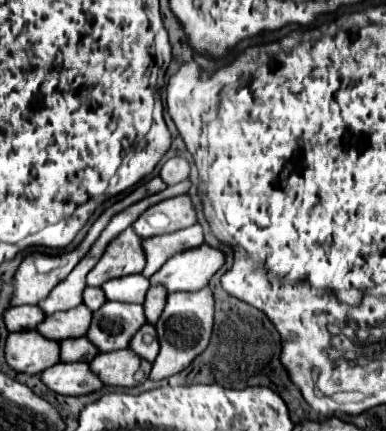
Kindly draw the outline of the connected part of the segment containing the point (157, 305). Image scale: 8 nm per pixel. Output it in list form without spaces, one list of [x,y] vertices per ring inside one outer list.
[[[162,285],[150,287],[150,291],[146,295],[146,301],[144,301],[144,313],[146,313],[148,323],[156,323],[158,321],[160,313],[164,311],[166,297],[168,297],[168,291],[164,291]]]

